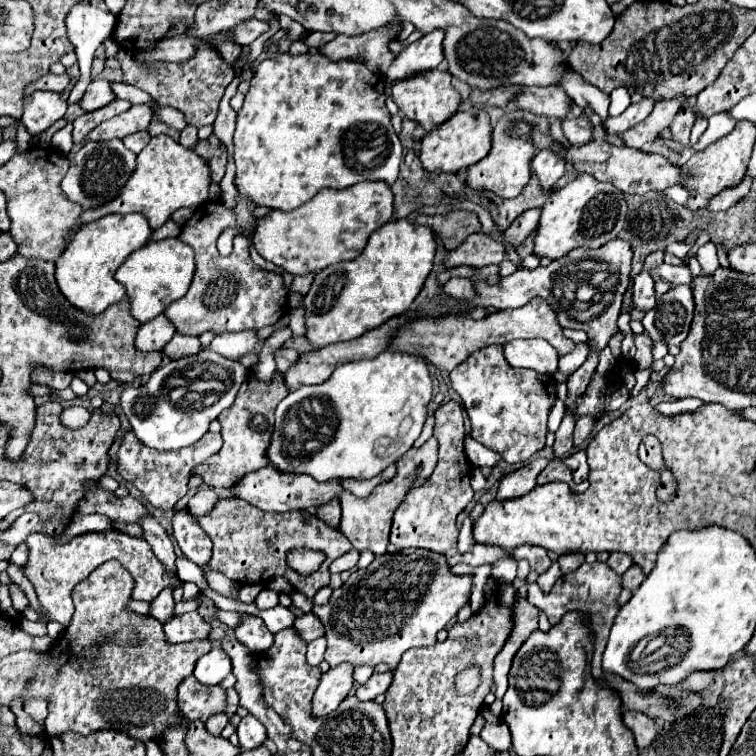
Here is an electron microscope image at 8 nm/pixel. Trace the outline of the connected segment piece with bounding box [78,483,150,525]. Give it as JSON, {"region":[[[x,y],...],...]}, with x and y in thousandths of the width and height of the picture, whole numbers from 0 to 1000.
{"region":[[[130,639],[122,642],[119,649],[106,660],[103,676],[106,679],[132,679],[148,689],[177,692],[177,694],[185,694],[185,689],[198,681],[198,676],[183,660],[172,655],[164,660],[156,660],[148,649],[138,649]]]}

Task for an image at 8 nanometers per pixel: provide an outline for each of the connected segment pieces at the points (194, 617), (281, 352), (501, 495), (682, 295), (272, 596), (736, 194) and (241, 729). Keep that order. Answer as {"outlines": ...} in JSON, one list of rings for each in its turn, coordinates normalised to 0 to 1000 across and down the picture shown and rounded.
{"outlines":[[[[251,808],[243,813],[233,813],[228,821],[217,827],[217,837],[228,851],[243,851],[254,845],[275,845],[278,827],[262,813],[262,808]]],[[[370,459],[362,464],[365,485],[370,493],[376,493],[376,488],[381,488],[381,483],[386,483],[394,472],[397,472],[397,467],[392,462],[384,462],[384,459]]],[[[712,604],[706,610],[701,610],[698,615],[688,618],[685,623],[669,628],[664,636],[661,636],[661,644],[659,644],[659,660],[677,660],[677,657],[688,657],[698,649],[704,649],[709,644],[709,631],[714,628],[714,623],[725,615],[725,607],[720,604]]],[[[910,377],[886,380],[884,388],[873,390],[868,406],[860,409],[849,430],[862,451],[873,451],[881,456],[899,456],[910,438],[918,411],[918,396]]],[[[347,779],[344,787],[341,787],[341,792],[339,792],[336,798],[339,798],[339,803],[341,803],[344,808],[360,806],[360,803],[368,800],[368,784],[360,782],[360,779]]],[[[985,234],[976,245],[976,247],[968,247],[968,250],[960,250],[955,255],[950,255],[947,261],[942,261],[937,266],[937,279],[960,279],[966,274],[971,274],[979,263],[984,263],[989,255],[992,255],[992,247],[995,247],[995,235]]],[[[325,946],[315,956],[312,970],[317,975],[317,988],[323,988],[323,991],[344,988],[352,980],[352,964],[349,964],[349,959],[336,946]]]]}

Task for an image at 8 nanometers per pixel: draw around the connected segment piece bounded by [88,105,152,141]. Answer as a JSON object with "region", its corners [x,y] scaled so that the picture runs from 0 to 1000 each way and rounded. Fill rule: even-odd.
{"region":[[[175,139],[169,147],[132,163],[116,184],[122,187],[140,187],[140,184],[161,184],[172,176],[180,176],[180,173],[188,173],[196,168],[201,157],[201,142],[198,139]]]}

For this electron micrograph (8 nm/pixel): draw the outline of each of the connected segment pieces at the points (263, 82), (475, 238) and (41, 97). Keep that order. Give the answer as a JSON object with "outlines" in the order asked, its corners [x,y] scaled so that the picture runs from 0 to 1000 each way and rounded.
{"outlines":[[[[368,70],[365,75],[360,75],[360,78],[349,78],[349,81],[344,81],[341,83],[341,97],[336,97],[336,102],[333,102],[333,107],[331,107],[331,120],[325,123],[325,131],[323,131],[323,139],[320,139],[320,144],[315,147],[315,157],[312,157],[312,173],[310,173],[310,216],[312,216],[312,245],[315,245],[315,250],[317,250],[317,255],[323,255],[325,261],[331,261],[336,269],[341,269],[341,271],[352,271],[352,274],[360,274],[360,276],[373,276],[373,279],[386,279],[386,276],[392,276],[392,274],[397,274],[399,269],[405,269],[405,266],[410,266],[423,250],[429,250],[429,247],[437,247],[437,250],[455,250],[455,247],[463,247],[463,245],[468,245],[468,242],[476,242],[476,239],[511,239],[513,245],[521,245],[521,239],[526,237],[526,229],[529,229],[529,213],[532,213],[532,192],[529,192],[529,184],[526,184],[526,179],[524,179],[524,173],[521,173],[521,168],[519,168],[519,163],[516,163],[516,147],[511,144],[511,126],[508,123],[503,123],[489,107],[484,107],[484,102],[481,99],[476,99],[476,97],[487,97],[489,102],[492,102],[492,97],[484,91],[484,86],[481,83],[471,83],[471,81],[439,81],[439,78],[434,78],[431,73],[410,73],[410,70],[405,70],[405,73],[384,73],[384,70]]],[[[643,308],[622,311],[608,327],[595,332],[587,343],[590,353],[606,351],[624,351],[624,353],[643,353],[648,348],[664,348],[667,343],[667,324],[653,319]]],[[[45,120],[32,131],[29,163],[40,179],[61,173],[71,160],[82,157],[90,144],[90,136],[74,120]]]]}

